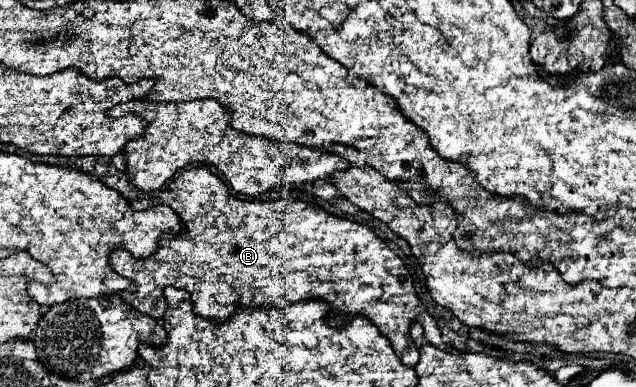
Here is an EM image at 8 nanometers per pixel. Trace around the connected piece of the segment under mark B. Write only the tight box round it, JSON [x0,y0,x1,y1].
[111,167,449,367]

